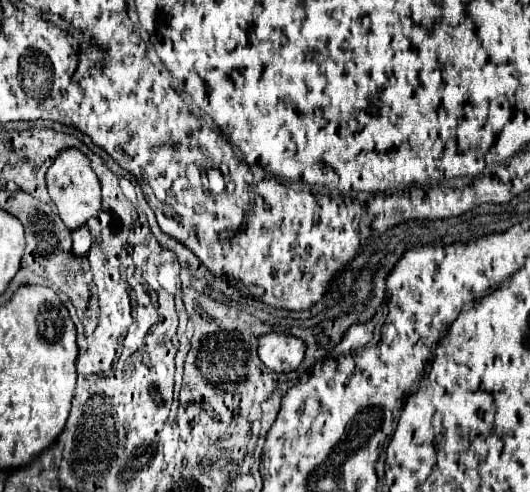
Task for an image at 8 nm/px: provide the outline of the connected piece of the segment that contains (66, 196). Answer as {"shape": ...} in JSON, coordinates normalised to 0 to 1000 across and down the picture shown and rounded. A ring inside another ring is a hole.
{"shape":[[[149,303],[115,307],[104,319],[100,335],[89,343],[89,384],[92,384],[96,409],[111,425],[111,441],[126,457],[126,465],[134,465],[134,470],[142,465],[142,474],[134,474],[138,514],[157,522],[172,502],[172,478],[168,478],[168,465],[160,461],[160,453],[172,441],[179,441],[191,421],[191,380],[187,380],[187,364],[179,356],[179,348],[172,343],[172,327]]]}

